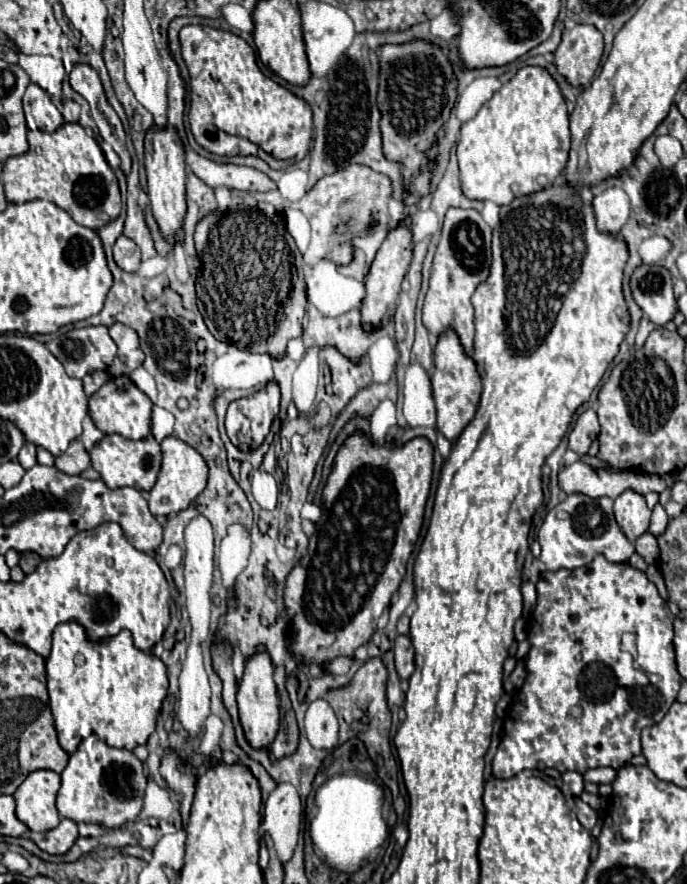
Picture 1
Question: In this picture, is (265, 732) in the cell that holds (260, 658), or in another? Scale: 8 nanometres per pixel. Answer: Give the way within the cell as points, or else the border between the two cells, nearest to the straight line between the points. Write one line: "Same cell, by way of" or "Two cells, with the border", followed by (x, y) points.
Same cell, by way of (262, 695)

